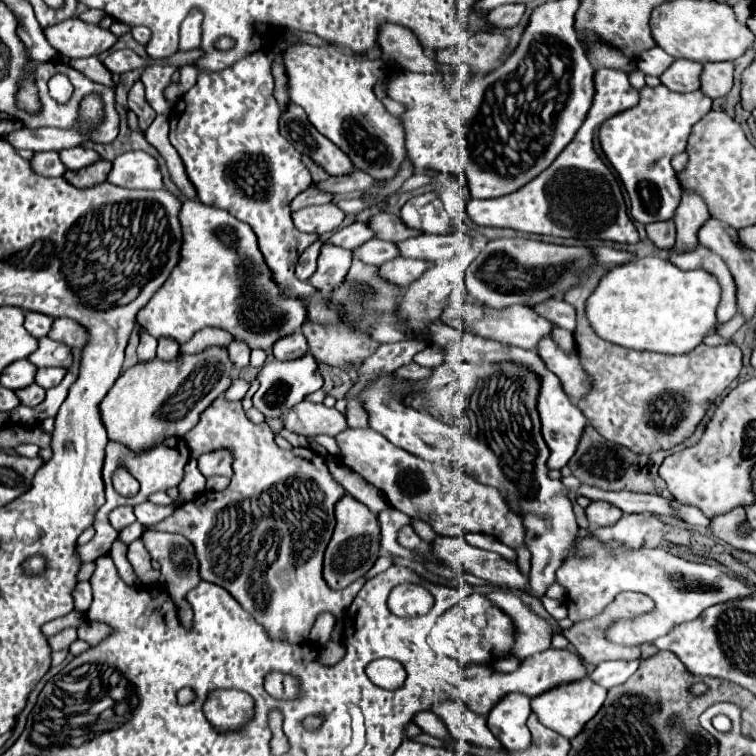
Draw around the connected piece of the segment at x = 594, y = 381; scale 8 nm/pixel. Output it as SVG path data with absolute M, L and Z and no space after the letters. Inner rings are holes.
M605 263L591 265L579 283L571 287L563 299L577 309L575 345L581 357L581 365L591 379L591 391L577 401L577 407L589 419L589 425L605 439L619 443L635 453L655 453L661 449L673 449L693 435L707 407L731 385L741 371L741 349L737 345L699 345L687 355L659 355L651 351L627 351L625 347L607 343L595 335L585 315L585 301L599 285L601 277L609 271ZM665 395L677 397L677 423L657 423L665 413L657 413L657 401L665 401Z

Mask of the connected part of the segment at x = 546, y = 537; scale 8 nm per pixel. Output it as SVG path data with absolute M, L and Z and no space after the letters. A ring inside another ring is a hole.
M443 363L433 369L433 375L423 381L401 381L393 375L383 375L377 383L369 385L357 397L363 401L369 413L369 425L383 433L393 445L433 463L443 463L445 467L457 467L467 471L479 483L493 485L505 495L509 503L519 505L519 513L525 517L527 527L527 547L531 551L531 570L529 577L530 594L542 596L548 585L556 580L556 571L562 565L563 555L577 535L577 521L571 509L571 501L565 495L561 481L551 481L547 477L547 457L549 449L541 437L541 421L537 413L539 397L539 377L517 365L517 363ZM473 379L479 379L479 393L463 393Z

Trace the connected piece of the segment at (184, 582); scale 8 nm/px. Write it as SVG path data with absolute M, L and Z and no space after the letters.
M153 529L143 533L143 541L151 557L161 565L161 581L165 591L177 601L183 601L187 591L201 583L199 561L193 545L183 535L157 533Z

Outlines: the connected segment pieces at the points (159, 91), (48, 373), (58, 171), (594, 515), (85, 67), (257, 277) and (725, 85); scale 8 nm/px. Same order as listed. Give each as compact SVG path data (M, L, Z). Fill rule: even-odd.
M149 65L141 75L141 81L145 85L145 99L155 109L155 113L165 113L169 109L169 105L163 97L163 89L169 85L173 71L175 71L175 67Z
M47 367L47 369L39 369L35 375L35 383L41 385L43 389L51 389L55 387L63 377L65 377L65 369L61 367Z
M51 151L49 153L35 153L31 163L33 163L33 169L45 177L59 177L69 171L67 167L63 167L65 163L61 163L59 153L55 153L55 151L53 153Z
M595 501L591 503L587 509L587 519L589 523L597 525L597 527L605 527L605 525L613 525L619 521L619 517L623 515L623 511L611 503L605 501Z
M87 57L87 59L71 59L71 67L75 67L77 71L81 71L83 75L87 75L89 79L107 85L107 87L117 87L117 83L113 81L113 75L103 67L103 63L97 57Z
M185 201L179 213L181 225L183 225L183 259L179 261L179 267L171 273L171 279L163 283L163 287L153 295L151 303L143 307L137 315L137 323L155 339L171 337L177 343L187 343L199 329L203 327L217 327L233 335L233 341L243 341L249 345L249 349L271 349L275 341L295 333L301 329L301 325L307 321L307 301L303 297L287 295L275 281L273 273L267 267L263 253L257 247L255 233L251 227L235 217L231 217L227 211L217 207L207 207L203 203ZM169 297L181 297L187 299L193 305L179 305L177 301L169 301ZM173 309L193 309L189 317L185 313L173 313Z
M705 63L701 91L711 97L725 97L733 87L733 63Z

